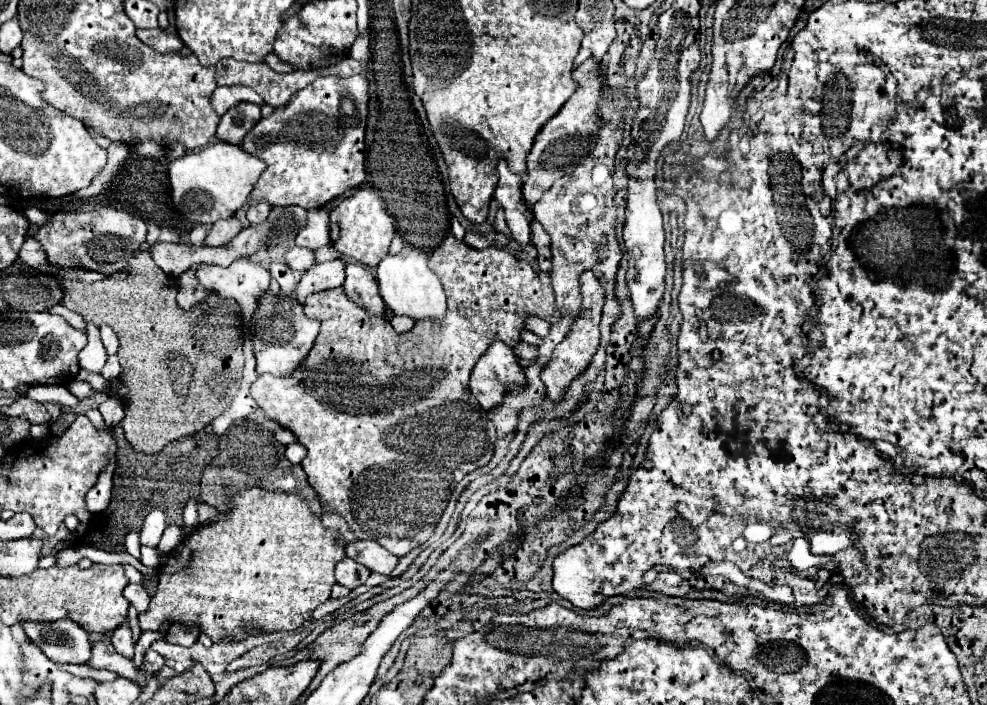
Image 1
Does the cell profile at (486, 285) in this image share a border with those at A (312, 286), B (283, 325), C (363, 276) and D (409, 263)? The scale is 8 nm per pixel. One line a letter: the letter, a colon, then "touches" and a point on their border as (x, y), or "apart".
A: touches (321, 291)
B: touches (305, 356)
C: touches (360, 305)
D: touches (433, 271)

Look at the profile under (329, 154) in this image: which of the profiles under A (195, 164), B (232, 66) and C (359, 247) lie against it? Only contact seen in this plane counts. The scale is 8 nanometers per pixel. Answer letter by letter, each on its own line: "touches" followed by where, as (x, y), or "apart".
A: touches (261, 172)
B: touches (294, 93)
C: touches (352, 190)

